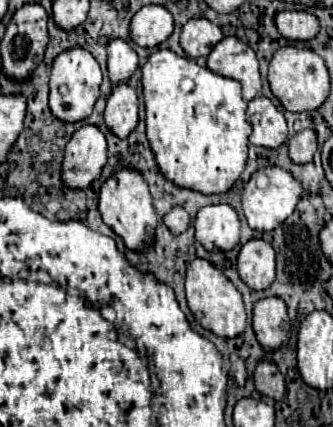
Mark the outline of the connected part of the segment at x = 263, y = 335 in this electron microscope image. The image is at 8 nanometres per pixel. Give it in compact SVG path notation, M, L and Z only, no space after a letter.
M262 298L254 304L254 332L264 350L276 350L290 334L290 318L282 298Z

